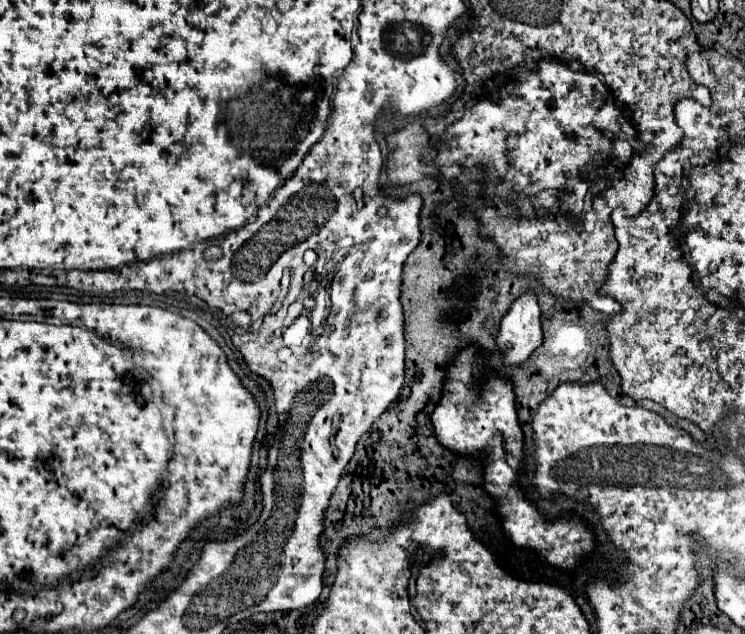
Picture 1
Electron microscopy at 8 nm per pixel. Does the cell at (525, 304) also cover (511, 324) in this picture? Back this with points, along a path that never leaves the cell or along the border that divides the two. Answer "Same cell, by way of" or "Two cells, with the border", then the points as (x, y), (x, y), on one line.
Same cell, by way of (519, 304)

